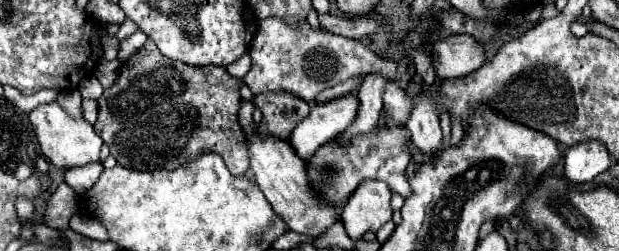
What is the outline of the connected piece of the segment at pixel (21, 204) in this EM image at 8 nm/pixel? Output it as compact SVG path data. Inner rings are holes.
M16 198L16 212L20 218L26 218L26 220L32 220L32 214L34 214L34 204L28 200L28 198Z

